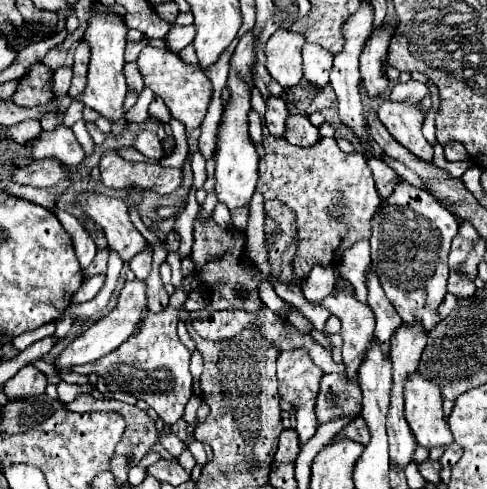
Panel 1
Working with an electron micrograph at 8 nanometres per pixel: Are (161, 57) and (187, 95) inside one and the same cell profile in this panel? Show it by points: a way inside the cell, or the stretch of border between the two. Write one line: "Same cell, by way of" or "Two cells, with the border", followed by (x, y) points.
Same cell, by way of (163, 87)

